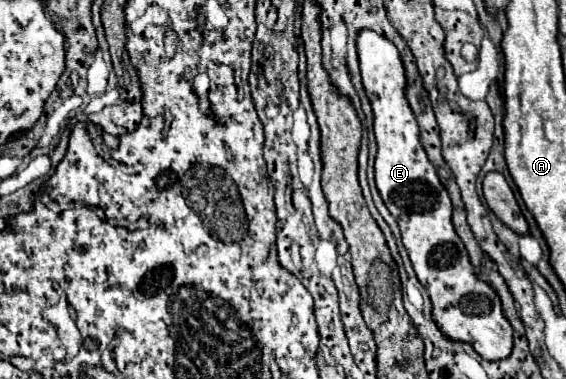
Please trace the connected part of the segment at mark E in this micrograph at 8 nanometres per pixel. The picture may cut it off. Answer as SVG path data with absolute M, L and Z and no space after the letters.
M361 29L361 33L357 33L357 55L361 63L363 87L373 109L373 131L377 139L375 183L385 207L399 223L401 239L417 279L429 293L433 321L447 339L471 345L481 359L505 359L513 347L513 329L503 317L497 293L475 277L467 251L453 229L451 199L441 185L435 167L427 159L427 153L419 141L417 121L403 95L405 69L399 51L379 33Z

